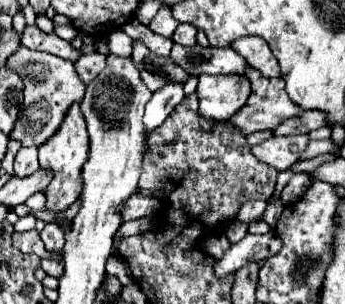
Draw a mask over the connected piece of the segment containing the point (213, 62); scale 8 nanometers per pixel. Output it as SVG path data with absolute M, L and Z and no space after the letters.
M174 44L170 58L184 68L188 74L244 74L244 58L236 54L230 46L228 48L204 48L200 44L196 46L180 46Z

